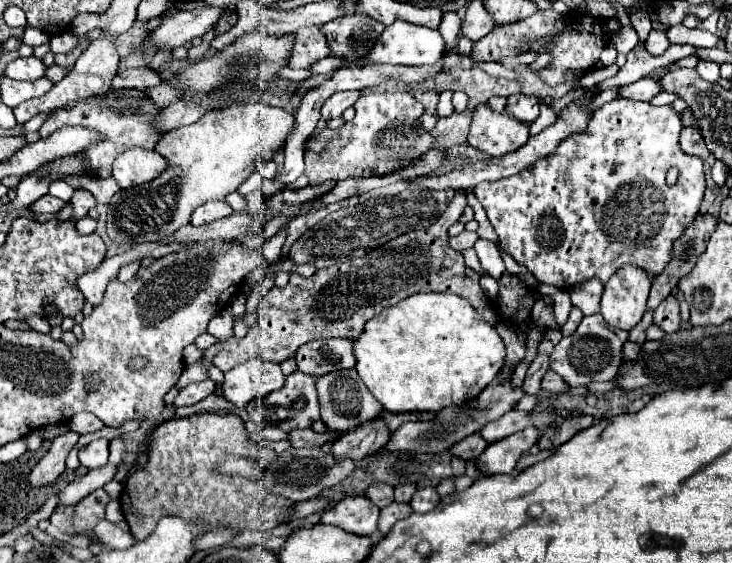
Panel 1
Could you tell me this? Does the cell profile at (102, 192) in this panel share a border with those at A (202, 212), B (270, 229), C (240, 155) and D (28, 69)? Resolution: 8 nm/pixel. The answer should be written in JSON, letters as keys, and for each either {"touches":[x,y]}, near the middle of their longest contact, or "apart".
{"A":"apart","B":"apart","C":{"touches":[112,197]},"D":"apart"}

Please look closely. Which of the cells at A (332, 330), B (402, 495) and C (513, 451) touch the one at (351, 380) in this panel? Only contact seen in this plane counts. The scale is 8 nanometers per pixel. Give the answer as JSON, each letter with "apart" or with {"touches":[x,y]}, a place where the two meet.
{"A":"apart","B":"apart","C":"apart"}

